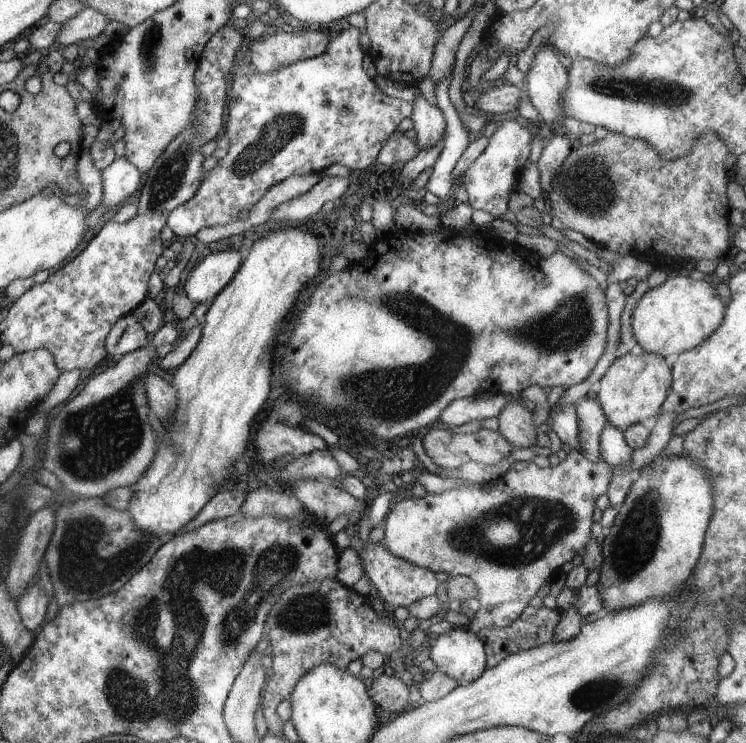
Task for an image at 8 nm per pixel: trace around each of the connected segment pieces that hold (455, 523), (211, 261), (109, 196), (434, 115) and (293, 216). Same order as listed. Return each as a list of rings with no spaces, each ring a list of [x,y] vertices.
[[[570,449],[564,461],[560,461],[557,466],[549,466],[540,468],[533,462],[520,462],[510,465],[508,471],[500,476],[497,480],[491,482],[484,482],[483,484],[473,484],[467,481],[459,480],[457,486],[449,491],[443,492],[439,495],[431,495],[426,493],[426,496],[421,499],[415,497],[405,498],[396,504],[392,504],[388,511],[386,518],[386,525],[384,526],[383,545],[397,557],[408,561],[413,565],[422,567],[423,569],[431,570],[433,573],[446,572],[450,578],[456,575],[464,575],[471,578],[479,590],[478,599],[481,607],[474,614],[470,621],[468,628],[472,628],[472,632],[480,632],[487,628],[504,628],[515,623],[519,616],[523,614],[524,610],[530,604],[530,600],[538,594],[538,590],[542,588],[542,584],[548,583],[554,573],[562,568],[563,564],[574,560],[575,556],[582,556],[588,544],[590,543],[590,528],[592,528],[592,512],[594,512],[594,500],[600,495],[604,495],[611,484],[611,468],[602,460],[592,462],[585,457],[578,449]]]
[[[238,245],[207,255],[192,270],[184,286],[191,300],[198,304],[206,300],[210,302],[235,278],[243,264]]]
[[[117,157],[101,171],[103,186],[101,203],[104,208],[116,208],[140,188],[142,182],[140,171],[126,157]]]
[[[423,96],[412,102],[413,114],[410,116],[414,122],[414,140],[418,140],[418,146],[424,150],[435,147],[444,138],[446,132],[446,119],[438,106],[429,104]]]
[[[323,175],[308,192],[292,200],[283,202],[273,210],[267,224],[272,228],[302,226],[313,214],[320,212],[328,200],[344,198],[351,186],[350,177]]]

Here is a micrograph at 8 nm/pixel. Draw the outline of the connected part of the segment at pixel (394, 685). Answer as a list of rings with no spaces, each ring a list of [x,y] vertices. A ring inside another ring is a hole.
[[[381,674],[373,680],[368,692],[371,693],[372,700],[380,705],[381,710],[388,710],[388,712],[398,715],[412,708],[408,703],[409,686],[406,685],[406,680]]]

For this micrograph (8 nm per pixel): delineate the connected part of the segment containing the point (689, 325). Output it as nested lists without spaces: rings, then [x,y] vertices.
[[[673,273],[663,284],[652,290],[649,289],[636,304],[631,314],[632,332],[644,352],[654,353],[663,356],[665,359],[674,360],[683,352],[696,349],[699,344],[710,339],[723,322],[726,310],[726,302],[718,295],[716,288],[712,290],[712,283],[708,281],[700,282],[700,280],[694,282],[694,280],[686,278],[686,276]]]

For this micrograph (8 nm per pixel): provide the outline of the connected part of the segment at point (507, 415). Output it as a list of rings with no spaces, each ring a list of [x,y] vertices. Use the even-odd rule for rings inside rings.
[[[520,399],[506,404],[498,416],[499,431],[515,445],[521,448],[536,445],[537,432],[533,412]]]

